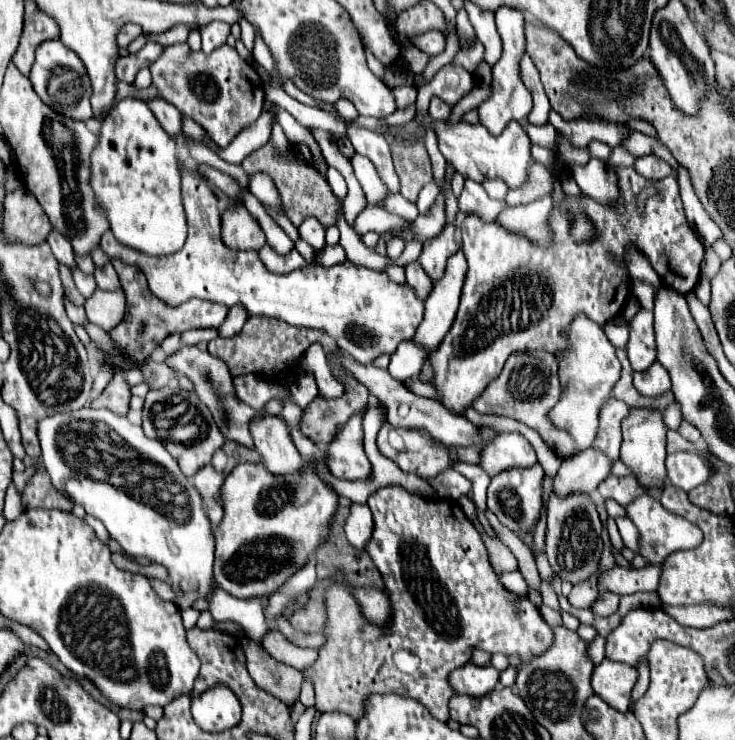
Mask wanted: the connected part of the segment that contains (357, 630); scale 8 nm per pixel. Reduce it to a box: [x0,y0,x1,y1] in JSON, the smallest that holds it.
[302,486,552,722]

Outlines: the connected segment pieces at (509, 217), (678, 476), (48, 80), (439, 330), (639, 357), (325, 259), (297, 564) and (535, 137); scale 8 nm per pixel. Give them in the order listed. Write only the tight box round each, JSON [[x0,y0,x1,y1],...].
[[496,196,554,246],[666,452,714,492],[28,40,92,122],[414,250,468,352],[626,309,656,370],[318,244,346,266],[214,462,338,598],[522,122,558,150]]

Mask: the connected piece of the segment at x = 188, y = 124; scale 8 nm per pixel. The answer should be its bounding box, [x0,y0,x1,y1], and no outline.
[182,115,206,144]

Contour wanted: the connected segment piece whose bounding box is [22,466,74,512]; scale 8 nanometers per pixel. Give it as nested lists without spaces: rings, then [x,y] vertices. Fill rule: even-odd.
[[[42,466],[36,470],[28,486],[24,488],[22,502],[24,502],[24,508],[58,508],[64,512],[70,512],[74,508],[74,502],[70,502],[66,494],[62,494],[60,490],[54,490],[50,476]]]

